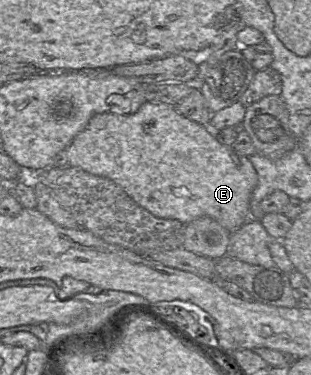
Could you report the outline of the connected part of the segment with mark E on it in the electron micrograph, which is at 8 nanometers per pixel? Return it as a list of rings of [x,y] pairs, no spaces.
[[[151,101],[143,103],[139,109],[132,114],[120,114],[114,111],[107,111],[94,115],[89,120],[87,126],[75,136],[72,142],[62,152],[60,165],[79,167],[89,173],[111,179],[122,187],[139,206],[148,210],[156,217],[176,219],[183,224],[187,224],[199,217],[208,216],[216,220],[229,232],[236,231],[249,220],[250,198],[258,183],[258,175],[250,159],[238,153],[233,146],[227,146],[218,142],[214,136],[214,131],[210,127],[184,117],[177,111],[176,107],[172,105]]]

